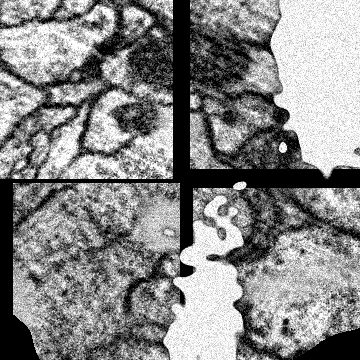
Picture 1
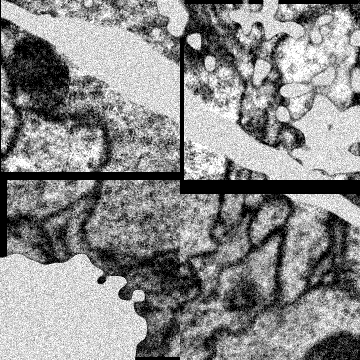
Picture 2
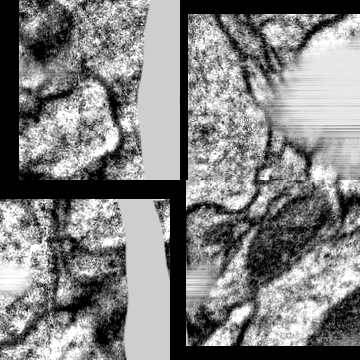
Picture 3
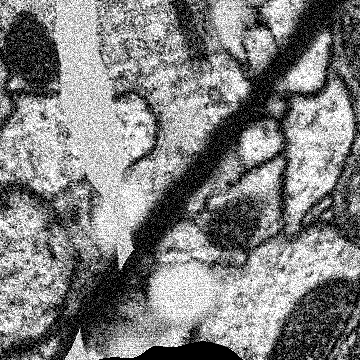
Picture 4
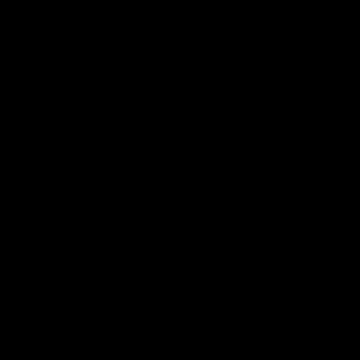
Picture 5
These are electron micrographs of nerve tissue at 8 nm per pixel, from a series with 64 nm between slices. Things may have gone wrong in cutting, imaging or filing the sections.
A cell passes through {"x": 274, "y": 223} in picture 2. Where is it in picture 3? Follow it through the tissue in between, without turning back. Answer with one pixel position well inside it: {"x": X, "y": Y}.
{"x": 323, "y": 172}

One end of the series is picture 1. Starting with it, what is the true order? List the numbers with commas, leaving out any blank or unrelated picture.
1, 3, 4, 2

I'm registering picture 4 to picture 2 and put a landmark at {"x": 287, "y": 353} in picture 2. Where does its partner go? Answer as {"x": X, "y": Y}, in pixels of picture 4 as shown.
{"x": 277, "y": 298}

